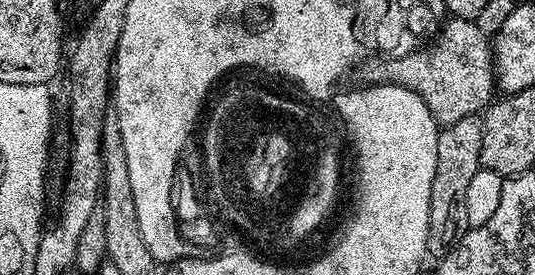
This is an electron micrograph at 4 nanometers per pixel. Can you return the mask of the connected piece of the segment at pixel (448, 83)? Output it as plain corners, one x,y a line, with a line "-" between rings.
463,17
444,20
433,43
424,44
414,53
396,56
392,61
395,62
387,69
386,80
421,95
440,126
482,114
497,89
488,34
482,33
474,21

